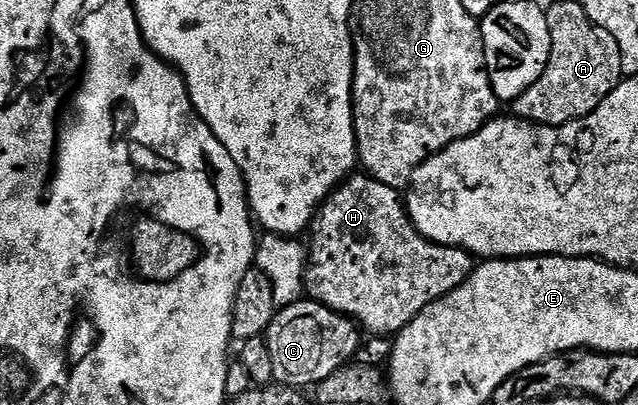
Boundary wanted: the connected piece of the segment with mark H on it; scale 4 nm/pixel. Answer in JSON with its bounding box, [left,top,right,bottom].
[305,175,475,334]

